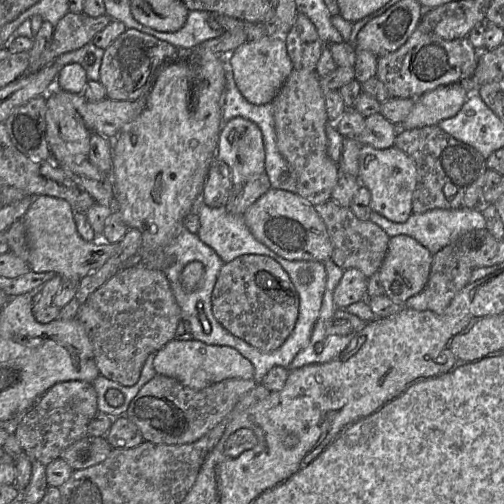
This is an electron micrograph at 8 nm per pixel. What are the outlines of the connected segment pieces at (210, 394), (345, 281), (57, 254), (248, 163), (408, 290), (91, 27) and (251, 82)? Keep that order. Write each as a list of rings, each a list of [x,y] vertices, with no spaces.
[[[156,373],[132,399],[125,415],[138,427],[144,441],[167,445],[188,444],[220,423],[240,399],[256,386],[254,379],[231,378],[195,390],[172,377]]]
[[[356,268],[344,270],[343,276],[333,292],[333,301],[340,308],[346,308],[367,298],[366,277]]]
[[[35,196],[23,216],[30,256],[30,270],[34,272],[55,272],[61,277],[83,278],[101,267],[118,251],[119,243],[108,243],[100,238],[87,242],[76,229],[74,210],[62,198]]]
[[[242,117],[224,122],[216,158],[229,166],[233,185],[264,173],[265,146],[260,128]]]
[[[408,235],[390,237],[386,256],[379,273],[385,295],[396,303],[405,303],[411,296],[421,292],[428,282],[433,254]]]
[[[69,11],[54,28],[51,43],[41,55],[41,67],[54,62],[58,56],[91,42],[113,20],[108,15],[91,17]]]
[[[273,33],[257,41],[246,41],[234,52],[221,54],[220,60],[230,63],[238,89],[254,105],[271,103],[294,70],[284,37]]]

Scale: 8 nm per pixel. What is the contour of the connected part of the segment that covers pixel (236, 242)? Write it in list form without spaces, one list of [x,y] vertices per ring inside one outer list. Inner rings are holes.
[[[202,199],[195,203],[191,212],[199,217],[199,238],[212,248],[224,263],[245,254],[266,255],[276,260],[278,254],[253,236],[243,215],[228,212],[226,206],[209,207]]]

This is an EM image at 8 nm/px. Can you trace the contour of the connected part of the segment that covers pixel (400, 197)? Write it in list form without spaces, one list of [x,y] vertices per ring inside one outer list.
[[[363,145],[359,155],[358,179],[371,194],[371,209],[390,221],[404,223],[412,211],[412,197],[417,182],[417,170],[413,159],[397,147],[376,149]]]

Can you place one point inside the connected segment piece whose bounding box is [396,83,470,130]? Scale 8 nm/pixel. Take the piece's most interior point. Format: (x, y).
(444, 102)

